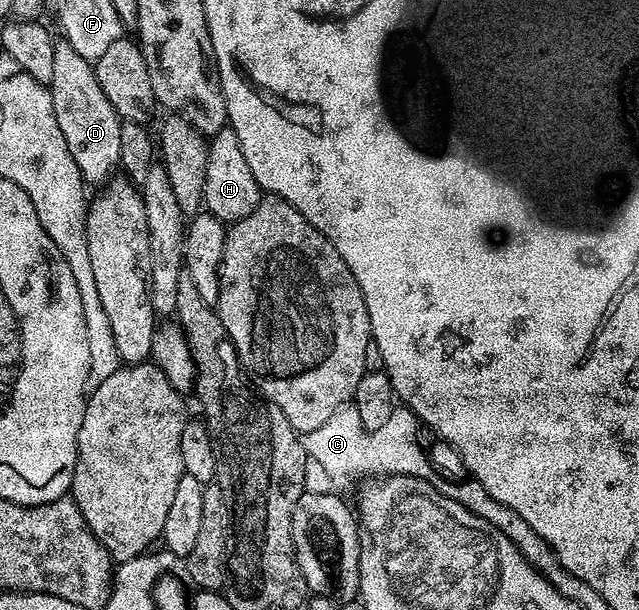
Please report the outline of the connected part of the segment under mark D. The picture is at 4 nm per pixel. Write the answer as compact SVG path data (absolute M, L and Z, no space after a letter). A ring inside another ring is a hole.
M58 41L55 48L55 76L47 85L53 97L55 120L59 120L59 129L63 132L63 140L67 140L67 149L79 166L85 183L97 188L114 177L120 167L119 136L123 120L115 108L111 108L111 100L107 100L103 88L99 88L93 67L94 63L79 56L69 42Z

